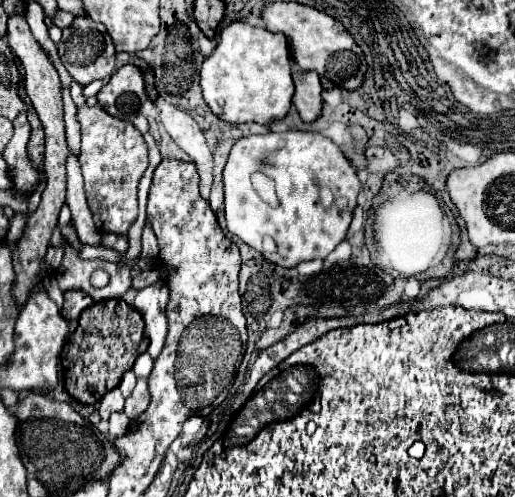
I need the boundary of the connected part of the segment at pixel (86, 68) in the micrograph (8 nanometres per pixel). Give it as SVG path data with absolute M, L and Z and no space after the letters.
M77 16L69 28L63 30L63 38L57 44L59 58L73 80L77 80L81 86L87 86L89 82L97 78L109 78L115 70L115 46L111 36L107 34L103 24L93 22L87 16Z

